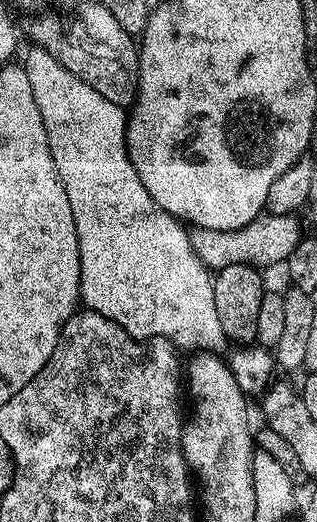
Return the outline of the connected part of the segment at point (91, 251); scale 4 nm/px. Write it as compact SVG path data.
M37 46L29 49L24 67L28 74L28 82L32 82L32 94L36 97L36 110L40 110L40 118L44 122L44 134L48 134L48 146L52 150L52 162L56 162L56 174L60 174L60 182L64 182L64 194L68 194L68 202L72 205L72 222L76 222L76 238L80 250L80 300L89 311L104 314L112 322L116 322L125 332L138 340L150 340L154 336L165 336L176 342L179 349L194 348L190 350L222 350L227 347L228 341L224 330L220 326L220 318L216 314L216 298L214 297L214 281L211 269L202 265L200 258L192 250L190 236L181 220L178 220L168 210L156 206L156 198L148 194L144 182L140 182L140 174L136 174L136 166L132 166L130 155L126 149L126 121L128 112L125 107L116 102L108 102L104 94L96 94L88 82L76 78L72 70L68 70L48 54L48 50Z

